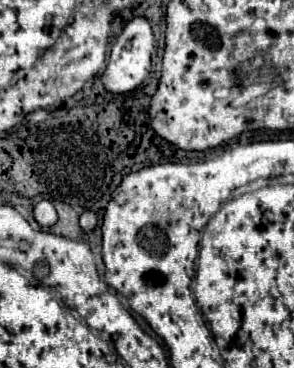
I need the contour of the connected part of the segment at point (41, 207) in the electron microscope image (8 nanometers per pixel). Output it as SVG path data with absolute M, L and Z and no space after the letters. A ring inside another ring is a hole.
M42 200L42 202L38 202L36 208L34 208L34 218L36 218L36 222L38 222L42 228L50 228L50 226L56 224L58 214L56 214L54 206L52 206L48 200Z

